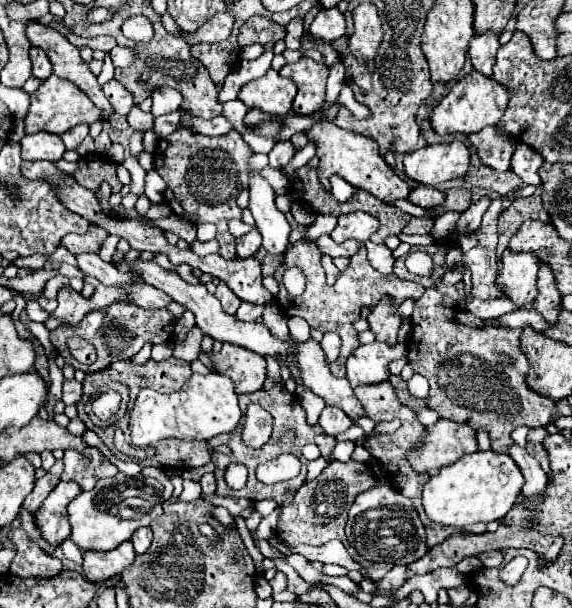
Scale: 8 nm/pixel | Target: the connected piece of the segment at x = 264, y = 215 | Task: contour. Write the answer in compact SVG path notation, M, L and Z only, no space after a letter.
M257 153L249 161L251 181L249 181L249 209L257 221L257 229L263 235L263 247L271 255L283 255L289 245L291 225L285 215L275 207L275 193L271 185L261 177L261 169L267 165L267 155Z

